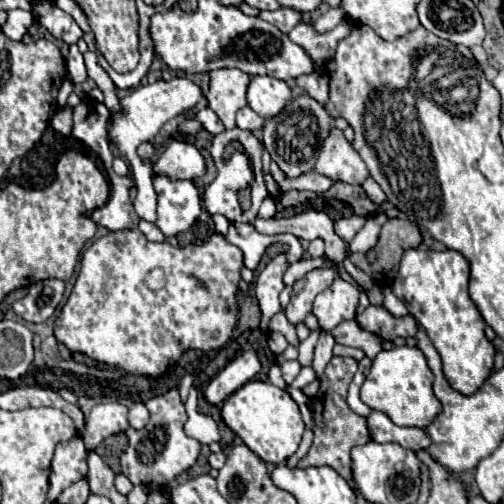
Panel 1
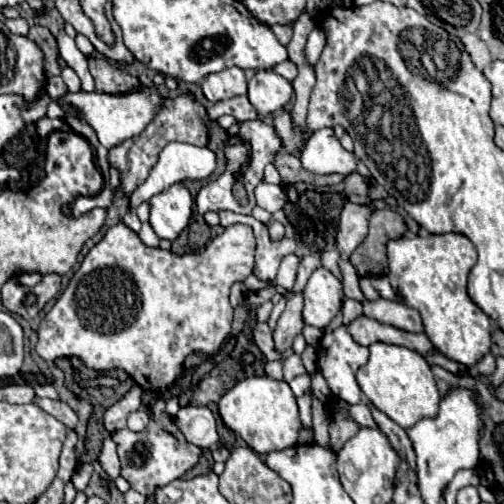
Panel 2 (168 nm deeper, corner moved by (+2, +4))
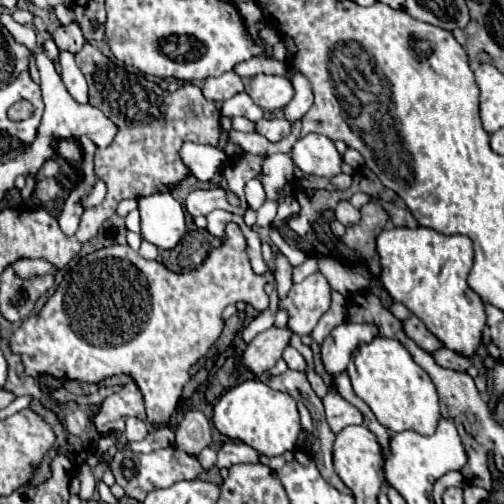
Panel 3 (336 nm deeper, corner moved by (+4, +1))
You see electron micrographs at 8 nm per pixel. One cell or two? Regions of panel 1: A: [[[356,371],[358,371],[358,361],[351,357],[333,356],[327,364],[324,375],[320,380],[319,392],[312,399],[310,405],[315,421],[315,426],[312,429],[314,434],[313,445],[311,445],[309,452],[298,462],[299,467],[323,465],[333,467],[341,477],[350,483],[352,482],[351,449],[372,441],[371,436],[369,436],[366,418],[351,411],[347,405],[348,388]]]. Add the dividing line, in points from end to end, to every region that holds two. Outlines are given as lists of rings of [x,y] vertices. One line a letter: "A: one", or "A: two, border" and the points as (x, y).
A: one

